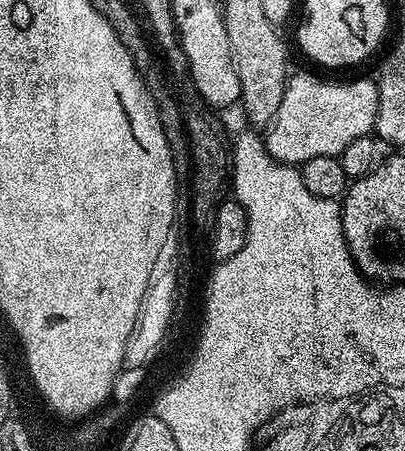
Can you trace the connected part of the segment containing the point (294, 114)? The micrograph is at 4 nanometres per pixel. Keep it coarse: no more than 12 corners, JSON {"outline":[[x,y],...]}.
{"outline":[[289,77],[264,132],[279,164],[374,132],[378,85]]}

